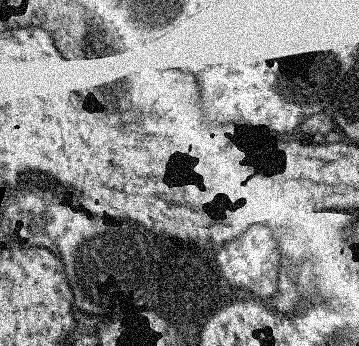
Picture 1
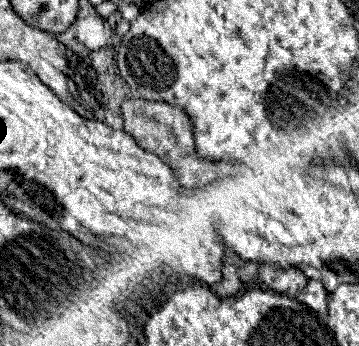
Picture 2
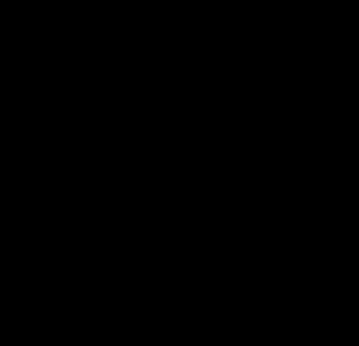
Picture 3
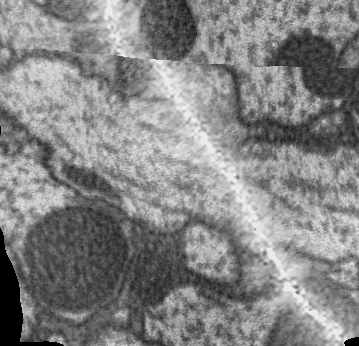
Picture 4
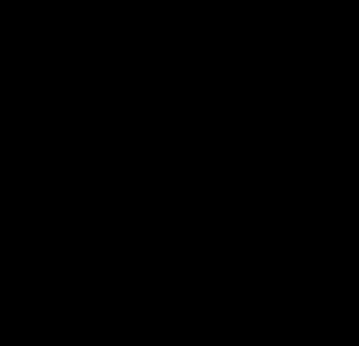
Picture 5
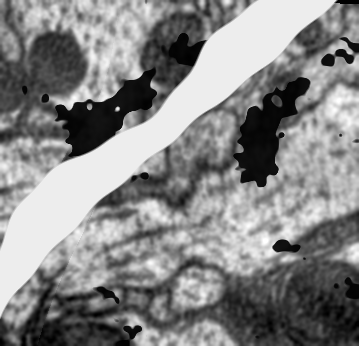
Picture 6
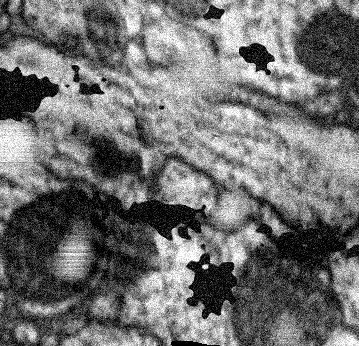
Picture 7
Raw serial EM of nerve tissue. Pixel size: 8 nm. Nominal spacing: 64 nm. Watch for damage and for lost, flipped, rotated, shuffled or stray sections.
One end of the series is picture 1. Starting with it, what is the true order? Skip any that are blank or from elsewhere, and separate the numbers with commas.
1, 2, 6, 4, 7

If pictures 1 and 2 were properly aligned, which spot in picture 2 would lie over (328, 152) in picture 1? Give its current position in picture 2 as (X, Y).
(336, 186)

